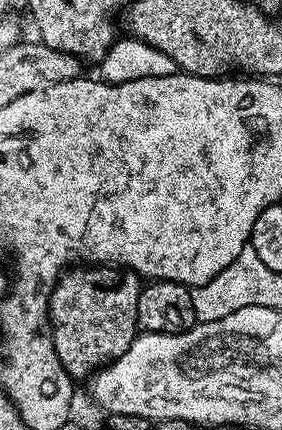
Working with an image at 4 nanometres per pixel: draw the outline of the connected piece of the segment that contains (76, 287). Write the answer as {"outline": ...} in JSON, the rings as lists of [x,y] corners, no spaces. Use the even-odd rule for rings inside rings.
{"outline":[[[110,265],[70,267],[59,276],[50,293],[50,328],[56,355],[70,377],[89,378],[132,347],[140,332],[136,303],[143,284],[138,274]]]}

